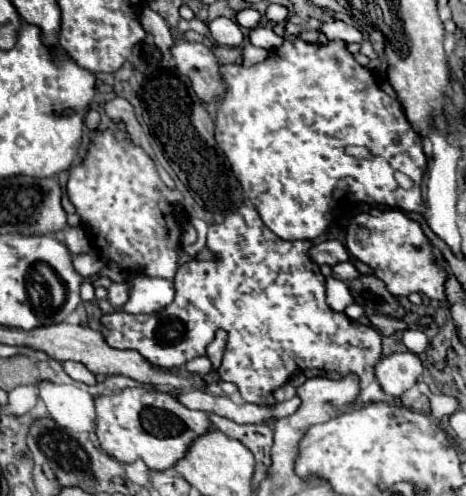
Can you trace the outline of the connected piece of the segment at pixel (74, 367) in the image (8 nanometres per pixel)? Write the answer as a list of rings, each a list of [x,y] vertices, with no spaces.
[[[65,361],[65,363],[63,363],[63,369],[65,369],[65,373],[67,373],[71,379],[75,379],[75,381],[81,381],[81,383],[85,383],[85,385],[95,385],[95,383],[97,383],[95,375],[93,375],[85,365],[81,365],[81,363]]]

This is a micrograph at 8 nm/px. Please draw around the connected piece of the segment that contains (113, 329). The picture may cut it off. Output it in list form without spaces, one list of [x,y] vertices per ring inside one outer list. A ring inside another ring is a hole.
[[[241,205],[233,215],[227,215],[223,223],[209,225],[207,247],[217,259],[193,259],[181,265],[175,275],[177,293],[169,307],[149,315],[131,315],[125,311],[103,315],[101,323],[107,329],[107,343],[117,349],[135,349],[149,363],[163,369],[173,369],[185,365],[193,357],[205,355],[215,331],[225,329],[229,341],[225,361],[221,365],[221,379],[235,383],[241,397],[255,405],[269,405],[271,393],[283,387],[293,373],[305,369],[325,369],[341,375],[357,373],[361,379],[361,389],[375,379],[375,363],[381,359],[381,335],[371,325],[359,325],[347,315],[329,309],[325,303],[325,279],[319,265],[309,257],[311,241],[279,239],[265,227],[253,207]]]

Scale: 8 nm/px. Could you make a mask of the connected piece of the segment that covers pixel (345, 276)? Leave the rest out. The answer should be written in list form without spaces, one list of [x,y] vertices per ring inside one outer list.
[[[345,261],[345,263],[337,263],[333,267],[333,277],[339,277],[341,281],[351,281],[351,279],[359,277],[359,271],[355,269],[355,265],[351,261]]]

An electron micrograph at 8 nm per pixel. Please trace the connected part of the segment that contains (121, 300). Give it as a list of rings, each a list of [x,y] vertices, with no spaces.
[[[123,281],[123,283],[111,283],[109,287],[109,301],[113,307],[123,307],[129,299],[129,291],[131,291],[131,283]]]

